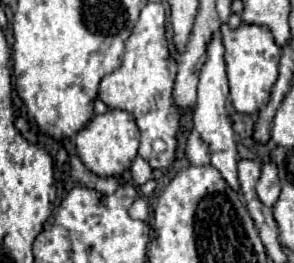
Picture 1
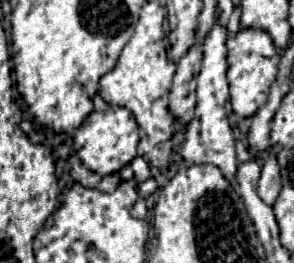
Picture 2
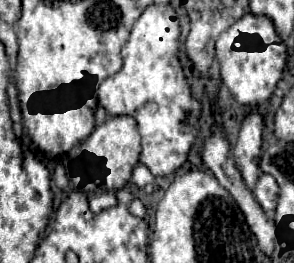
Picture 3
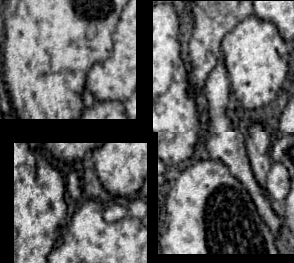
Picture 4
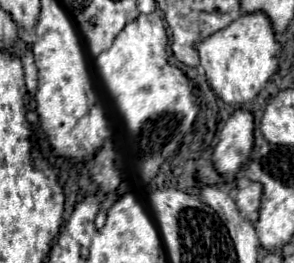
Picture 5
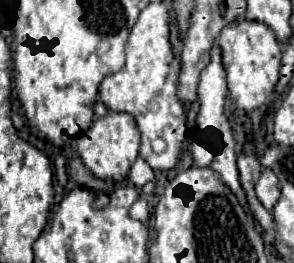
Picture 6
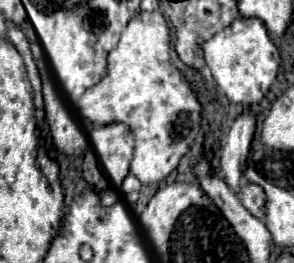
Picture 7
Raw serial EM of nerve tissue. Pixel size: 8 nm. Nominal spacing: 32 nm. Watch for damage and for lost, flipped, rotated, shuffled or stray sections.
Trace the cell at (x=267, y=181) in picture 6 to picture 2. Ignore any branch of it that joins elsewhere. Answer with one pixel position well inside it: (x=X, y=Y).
(x=269, y=186)

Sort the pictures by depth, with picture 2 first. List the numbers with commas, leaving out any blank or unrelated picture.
2, 1, 6, 4, 3, 7, 5

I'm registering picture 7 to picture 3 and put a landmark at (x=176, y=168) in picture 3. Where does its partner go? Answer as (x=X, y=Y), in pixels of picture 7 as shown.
(x=164, y=174)

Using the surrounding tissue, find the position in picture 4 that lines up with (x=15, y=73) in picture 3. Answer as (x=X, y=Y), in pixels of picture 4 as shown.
(x=3, y=60)

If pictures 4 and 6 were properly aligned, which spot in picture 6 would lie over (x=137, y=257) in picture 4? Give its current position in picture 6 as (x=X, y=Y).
(x=124, y=246)

